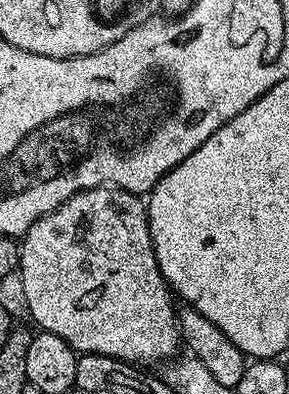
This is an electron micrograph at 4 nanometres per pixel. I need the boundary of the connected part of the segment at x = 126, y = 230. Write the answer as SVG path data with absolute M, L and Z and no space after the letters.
M107 185L77 191L58 209L34 221L19 245L20 291L41 332L57 334L77 353L107 355L109 360L124 365L160 365L181 350L178 307L172 304L173 292L158 269L146 203L141 196Z

